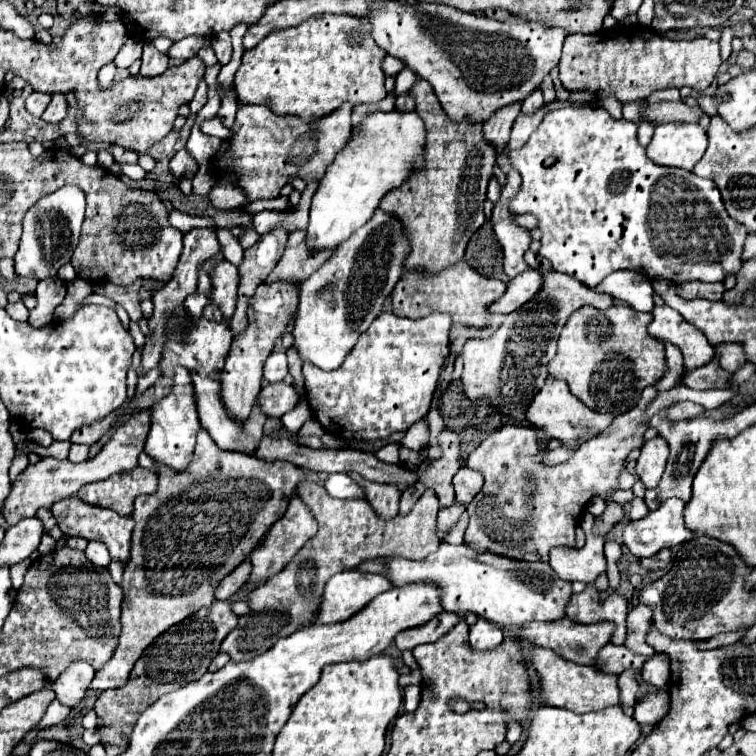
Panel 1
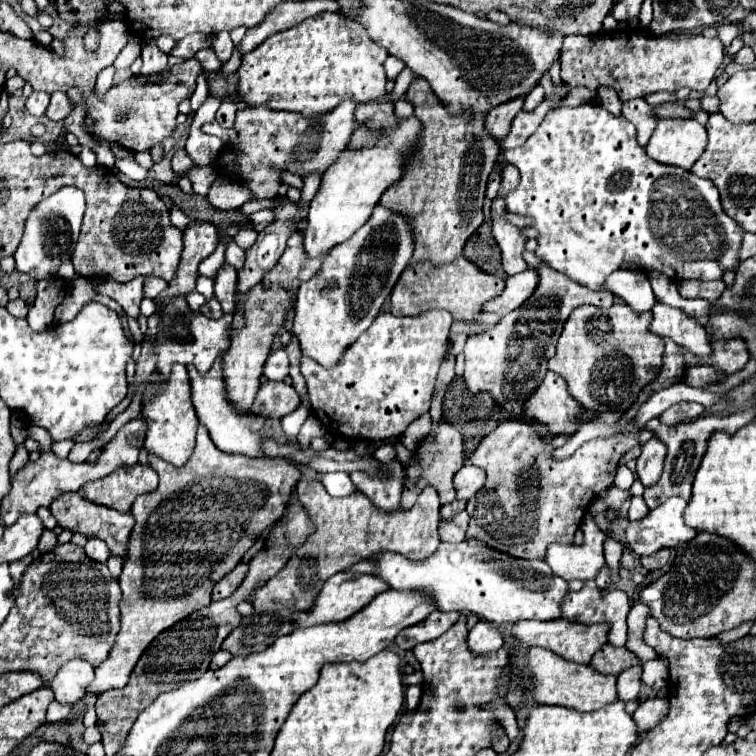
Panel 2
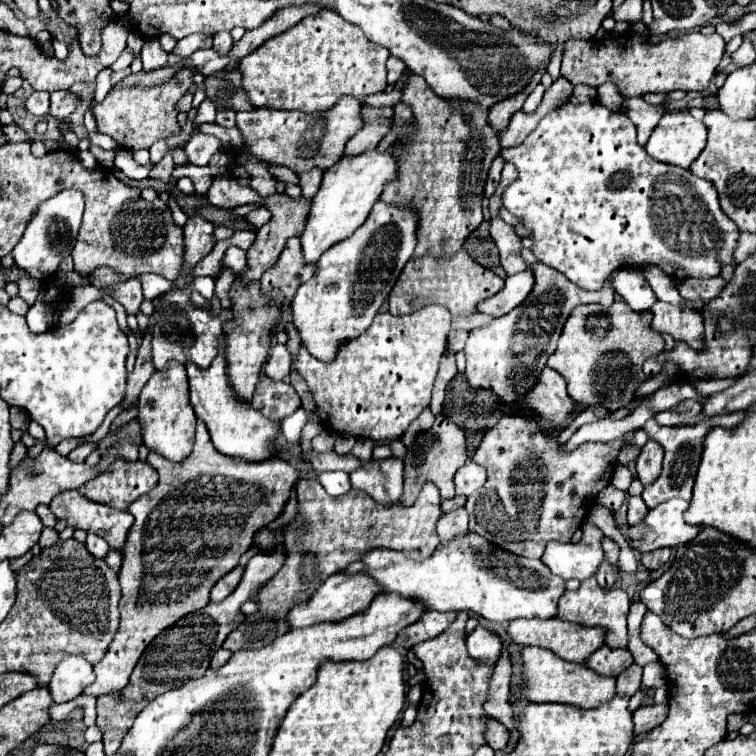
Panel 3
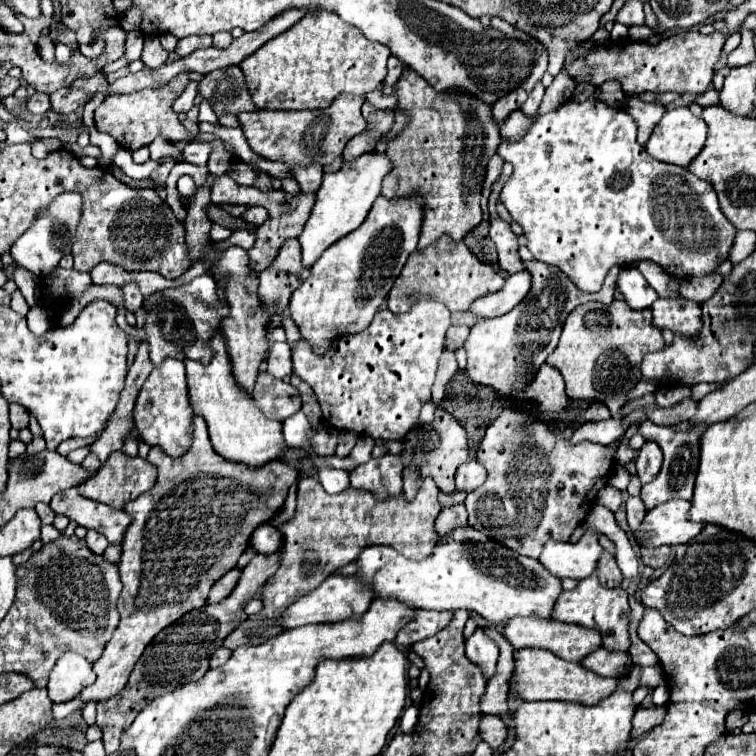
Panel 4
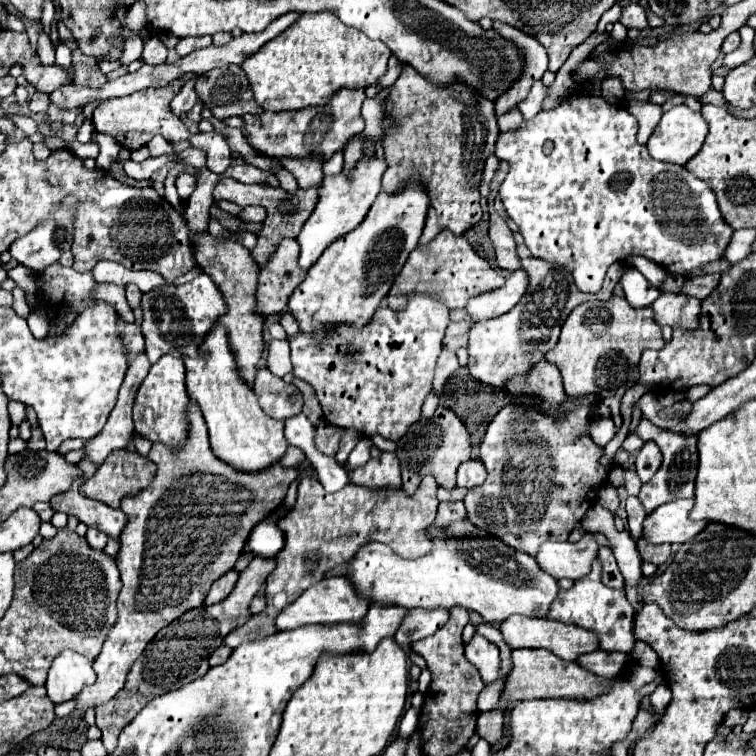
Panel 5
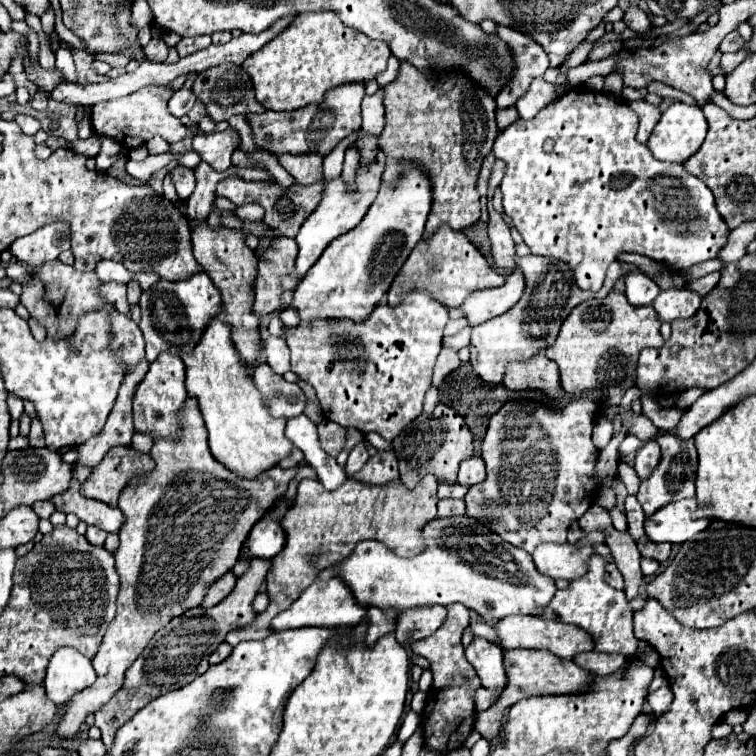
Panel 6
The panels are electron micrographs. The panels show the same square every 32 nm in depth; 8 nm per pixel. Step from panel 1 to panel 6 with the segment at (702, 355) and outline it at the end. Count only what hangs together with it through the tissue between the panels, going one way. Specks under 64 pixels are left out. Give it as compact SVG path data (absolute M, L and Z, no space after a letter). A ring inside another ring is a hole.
M686 288L662 290L652 306L654 306L660 322L672 324L678 318L682 318L682 320L694 318L700 308L700 296Z

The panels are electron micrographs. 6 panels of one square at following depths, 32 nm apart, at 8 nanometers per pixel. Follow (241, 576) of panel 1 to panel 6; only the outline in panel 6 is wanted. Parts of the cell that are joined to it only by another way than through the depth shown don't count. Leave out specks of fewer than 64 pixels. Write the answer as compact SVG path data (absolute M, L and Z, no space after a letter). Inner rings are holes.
M228 572L228 574L224 574L222 578L218 578L218 580L208 588L208 594L206 594L204 602L202 602L202 608L210 608L210 606L222 602L222 600L232 592L236 580L238 580L238 578L236 578L234 572Z

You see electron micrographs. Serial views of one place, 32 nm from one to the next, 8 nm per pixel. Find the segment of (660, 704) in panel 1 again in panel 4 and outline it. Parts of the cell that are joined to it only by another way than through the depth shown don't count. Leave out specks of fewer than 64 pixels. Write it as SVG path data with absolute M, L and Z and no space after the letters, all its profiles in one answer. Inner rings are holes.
M650 706L650 708L638 708L634 714L634 728L632 738L640 738L654 726L658 726L666 716L666 706Z

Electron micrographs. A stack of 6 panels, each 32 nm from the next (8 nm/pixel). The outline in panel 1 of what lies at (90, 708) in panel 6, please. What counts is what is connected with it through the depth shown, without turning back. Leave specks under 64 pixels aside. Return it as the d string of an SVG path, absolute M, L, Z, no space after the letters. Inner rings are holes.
M200 430L198 432L198 442L196 442L196 450L194 450L194 458L190 462L190 466L182 472L182 474L176 474L174 470L170 470L168 466L162 466L158 464L160 468L160 484L158 484L158 490L152 494L152 496L142 496L142 498L136 498L134 502L134 512L132 512L132 518L136 522L134 526L134 534L132 534L132 558L130 562L126 564L124 568L124 582L122 582L122 590L124 590L124 602L122 602L122 634L120 634L120 644L118 644L118 650L114 652L114 658L102 668L96 672L90 688L94 690L108 690L108 688L120 688L126 684L128 680L128 674L134 666L134 662L140 658L140 654L144 652L144 648L156 638L160 636L162 632L166 632L170 626L182 622L184 618L192 616L194 612L198 612L200 608L204 606L212 606L216 602L214 598L214 592L216 592L216 586L238 566L244 562L244 558L258 546L258 542L262 540L262 536L270 530L270 526L280 520L288 508L288 502L296 490L296 486L304 480L304 472L302 468L294 466L292 462L264 462L264 460L258 460L256 456L248 456L248 454L240 454L240 452L230 452L230 450L222 450L218 448L218 444L210 438L210 434L206 434L206 430Z

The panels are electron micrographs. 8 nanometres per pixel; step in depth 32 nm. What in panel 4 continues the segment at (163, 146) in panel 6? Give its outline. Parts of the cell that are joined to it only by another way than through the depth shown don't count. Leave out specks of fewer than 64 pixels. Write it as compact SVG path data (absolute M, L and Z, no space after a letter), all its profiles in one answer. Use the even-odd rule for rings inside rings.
M156 138L156 140L148 146L148 150L150 150L150 158L152 158L152 160L160 160L160 158L168 156L168 152L170 152L172 148L174 148L174 146L168 144L164 138Z

